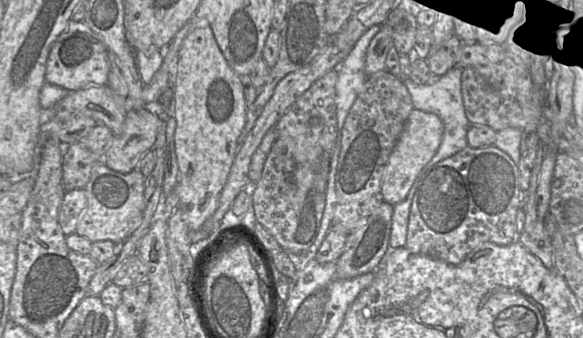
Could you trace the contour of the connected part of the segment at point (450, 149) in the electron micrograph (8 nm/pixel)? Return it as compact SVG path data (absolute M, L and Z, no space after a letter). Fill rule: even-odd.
M454 66L431 84L417 84L410 78L401 79L407 88L415 109L436 114L443 122L443 136L441 143L430 162L426 166L434 166L468 146L467 129L469 121L465 115L461 92L461 68Z

